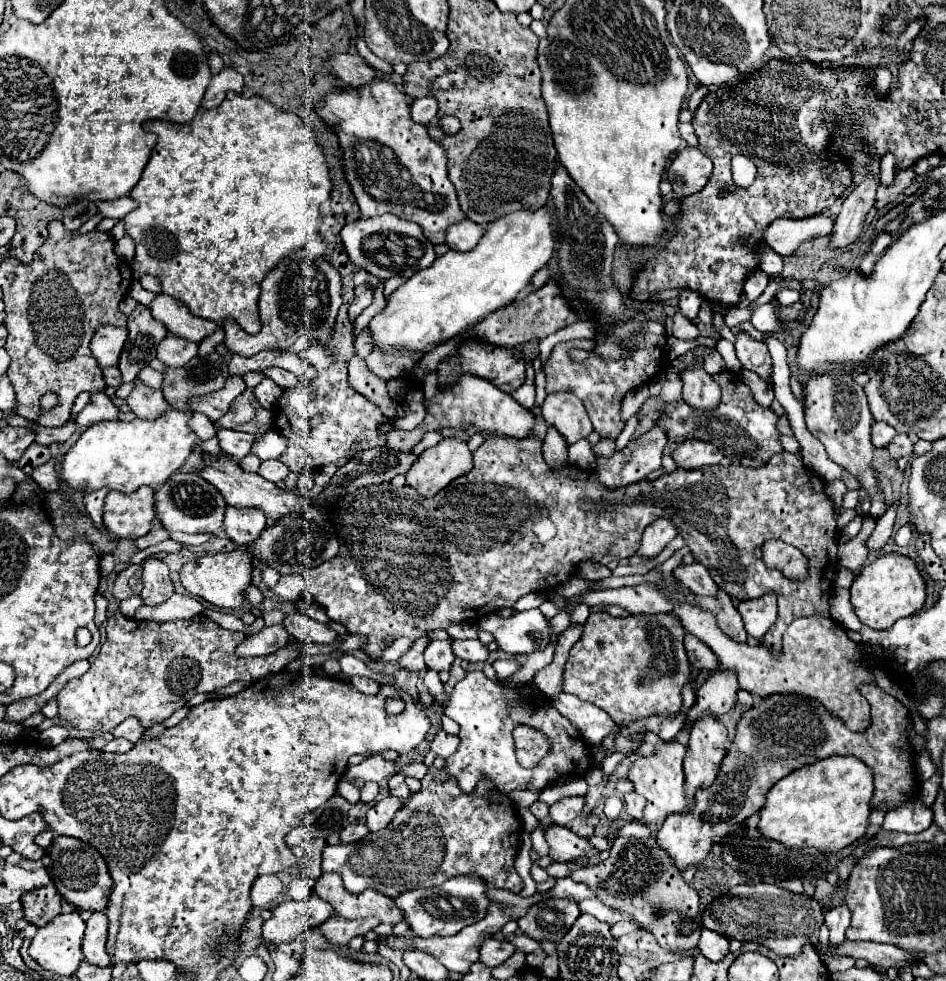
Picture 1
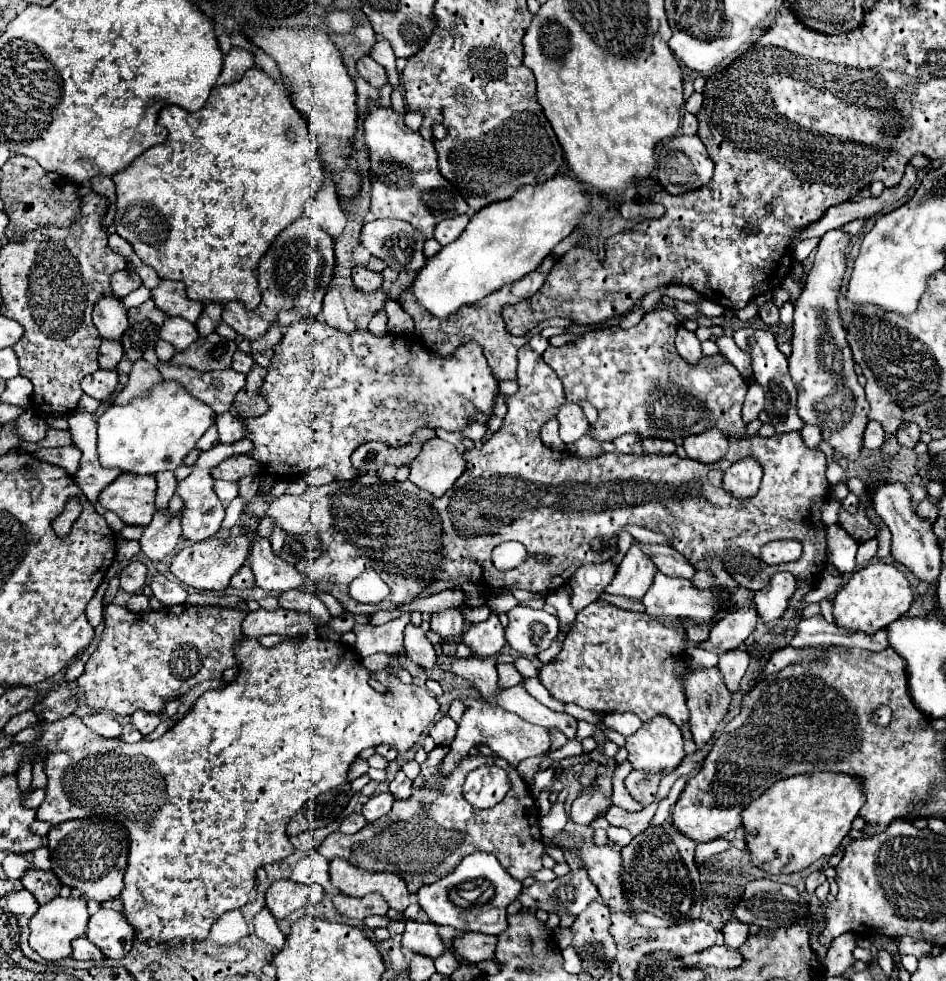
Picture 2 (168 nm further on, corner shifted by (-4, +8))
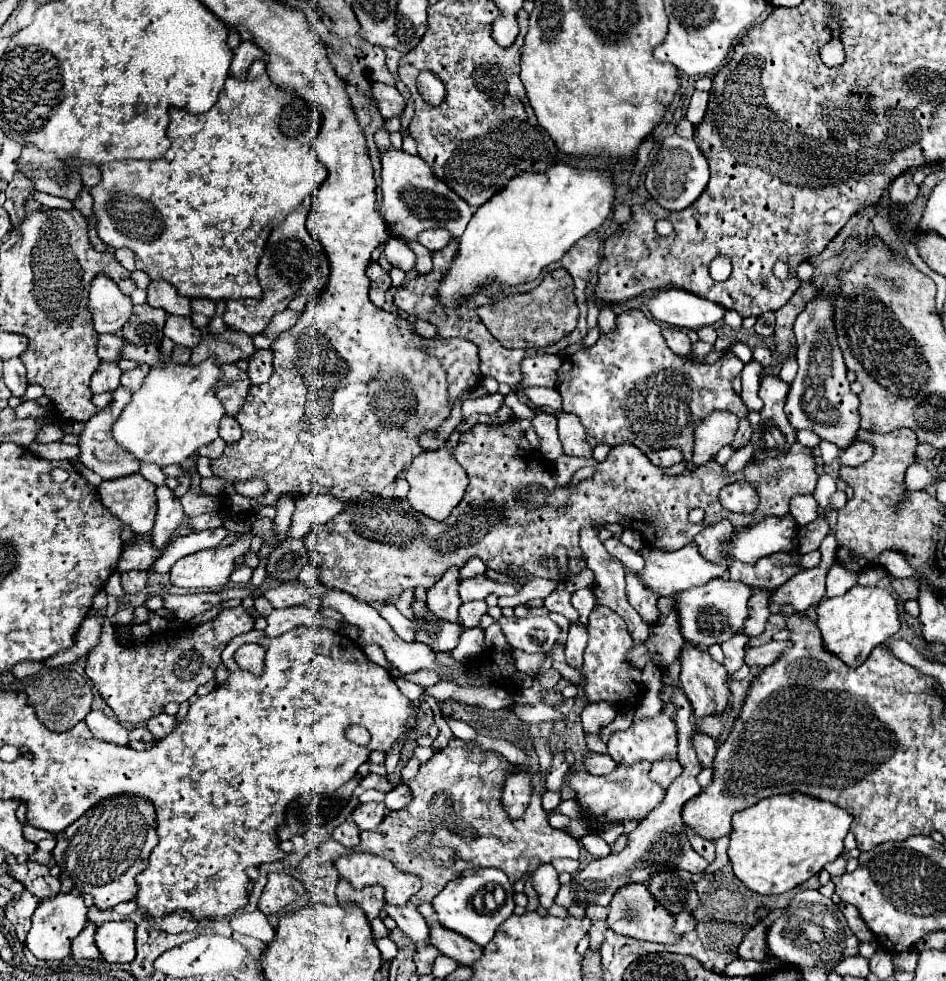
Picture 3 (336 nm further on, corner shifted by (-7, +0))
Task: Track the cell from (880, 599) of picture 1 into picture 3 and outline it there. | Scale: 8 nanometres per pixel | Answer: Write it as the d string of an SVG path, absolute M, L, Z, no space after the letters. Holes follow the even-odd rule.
M853 586L843 596L821 600L817 606L815 624L821 632L823 648L835 654L839 660L843 660L849 668L861 666L875 646L889 640L901 628L897 600L891 594L891 590L863 586Z

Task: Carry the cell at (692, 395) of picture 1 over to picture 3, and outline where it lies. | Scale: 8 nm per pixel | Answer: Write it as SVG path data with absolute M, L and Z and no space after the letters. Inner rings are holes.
M665 326L665 328L663 328L663 338L665 338L667 346L669 346L675 354L687 356L687 358L693 356L693 352L691 352L691 342L689 342L689 338L687 338L687 334L685 334L683 330Z

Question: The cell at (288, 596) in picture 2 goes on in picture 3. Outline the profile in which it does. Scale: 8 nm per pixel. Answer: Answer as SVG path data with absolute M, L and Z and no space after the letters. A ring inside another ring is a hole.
M299 580L281 584L279 588L271 588L263 592L263 596L273 604L273 608L289 608L289 606L299 606L299 604L309 604L317 610L321 608L321 600L315 594L315 590L311 590L307 584Z

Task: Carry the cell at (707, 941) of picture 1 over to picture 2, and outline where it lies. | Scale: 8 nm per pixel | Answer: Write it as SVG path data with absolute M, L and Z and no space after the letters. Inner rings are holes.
M726 922L722 934L724 934L724 944L728 948L738 948L748 938L748 926L742 922Z

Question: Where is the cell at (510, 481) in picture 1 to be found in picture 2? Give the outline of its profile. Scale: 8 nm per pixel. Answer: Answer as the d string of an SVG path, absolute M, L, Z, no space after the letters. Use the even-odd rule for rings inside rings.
M526 344L526 346L522 346L520 348L520 354L518 354L518 384L520 384L520 390L518 390L518 394L514 394L514 396L510 396L508 398L508 412L506 412L506 416L504 416L504 422L502 422L502 428L500 430L496 430L494 434L492 434L492 438L488 440L488 442L484 442L480 448L472 448L472 450L466 450L464 452L464 456L466 456L466 460L468 460L468 468L466 468L466 472L454 482L454 486L442 496L442 498L436 498L436 496L432 496L432 494L428 494L426 490L420 490L420 488L416 488L412 482L396 482L396 480L392 480L392 482L386 482L386 480L382 480L382 478L378 478L378 476L370 476L370 474L362 474L362 476L358 476L358 478L354 478L354 480L346 480L346 482L330 482L330 484L324 484L324 486L316 486L316 488L308 488L302 496L290 496L290 494L282 494L282 496L272 496L270 492L262 492L262 494L258 494L260 498L270 498L270 502L268 502L268 510L266 510L266 516L268 518L272 518L274 522L276 522L276 526L278 528L282 528L282 530L286 530L286 532L294 532L294 534L298 534L298 530L312 530L320 540L322 540L322 552L324 552L324 562L330 562L330 564L326 564L326 566L318 566L318 562L316 562L316 566L308 566L308 574L306 574L306 578L308 580L312 580L312 584L316 584L316 590L318 592L328 592L328 594L332 594L340 604L342 604L342 608L346 610L346 612L350 612L350 614L366 614L366 616L370 616L372 612L366 612L368 608L366 606L362 606L362 604L358 604L356 600L352 600L350 598L350 594L348 594L348 584L356 578L356 576L360 576L364 570L368 570L368 568L372 568L388 586L390 586L390 590L392 590L392 596L386 600L386 608L390 610L390 608L394 608L396 604L402 604L402 602L406 602L406 600L414 600L430 582L434 582L434 580L440 580L440 578L466 578L466 584L472 584L472 586L480 586L480 574L482 574L482 592L488 592L488 594L498 594L498 592L514 592L514 590L536 590L536 592L552 592L552 590L556 590L556 588L560 588L560 586L564 586L572 576L560 576L560 574L564 574L564 572L568 572L568 570L576 570L576 568L580 568L580 566L584 566L584 564L590 564L590 562L604 562L604 560L608 560L608 558L612 558L616 552L618 552L618 548L616 546L608 546L608 542L610 542L610 538L618 538L618 532L620 530L626 530L626 526L642 526L642 528L650 528L650 530L656 530L656 532L662 532L662 534L672 534L674 536L674 540L672 540L672 544L674 544L674 548L680 552L680 554L684 554L688 560L692 560L692 566L696 566L696 570L708 570L708 564L714 560L714 558L720 558L722 560L722 564L724 564L724 568L726 568L726 572L738 582L738 586L742 586L742 588L748 588L748 590L760 590L760 588L764 588L766 584L768 584L768 580L776 574L776 572L790 572L796 580L798 580L798 586L796 586L796 600L792 602L792 604L788 604L788 610L786 610L786 622L788 620L792 620L792 618L796 618L798 616L798 612L796 612L796 606L800 604L800 600L810 592L810 590L814 590L816 588L816 582L818 582L818 578L816 576L820 576L820 572L824 570L824 566L826 566L826 554L828 554L828 546L826 546L826 524L824 524L824 520L822 520L822 504L826 502L826 498L828 498L828 494L830 494L830 484L828 484L828 480L826 480L826 460L824 460L824 452L822 450L808 450L806 446L804 446L804 440L802 440L802 436L800 436L800 432L788 432L788 434L776 434L776 436L764 438L760 436L754 436L754 438L750 438L750 440L740 440L740 442L730 442L730 448L728 448L728 454L720 460L720 462L714 462L714 464L702 464L702 462L696 462L696 460L690 460L690 458L678 458L678 456L646 456L646 454L640 454L640 456L630 456L630 454L600 454L598 458L576 458L576 456L572 456L572 454L564 454L564 452L552 452L552 450L548 450L544 444L542 444L542 440L540 440L540 428L550 420L550 418L554 418L556 416L556 410L558 410L558 406L560 406L560 402L564 402L564 390L562 390L562 382L560 382L560 378L556 376L556 372L542 360L542 356L538 356L536 352L532 352L532 348ZM746 456L754 456L760 464L762 464L763 468L763 478L762 484L760 484L760 490L758 490L758 494L756 496L752 496L752 498L744 498L744 500L740 500L740 498L734 498L728 490L724 490L724 486L722 486L722 478L724 478L724 474L726 474L726 470L734 464L734 462L740 462L742 458L746 458ZM594 538L602 538L602 542L604 542L604 552L596 552L596 550L592 550L592 546L590 546L590 542L594 540ZM506 540L518 540L518 542L522 542L524 546L526 546L526 550L528 550L528 558L518 566L518 568L514 568L514 570L506 570L506 572L502 572L502 570L498 570L494 564L492 564L492 558L490 558L490 552L492 552L492 548L496 546L496 544L500 544L500 542L506 542ZM772 540L798 540L802 546L804 546L804 552L802 552L802 558L798 560L798 562L786 562L786 564L764 564L762 562L762 558L760 558L760 550L762 550L762 546L764 544L768 544L768 542L772 542ZM538 554L542 554L542 556L546 556L548 558L548 562L538 562L536 560L536 556Z

